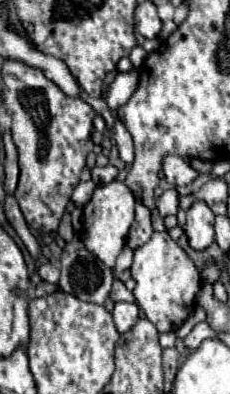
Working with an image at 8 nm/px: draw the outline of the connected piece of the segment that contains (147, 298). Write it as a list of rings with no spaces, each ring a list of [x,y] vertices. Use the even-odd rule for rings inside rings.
[[[153,232],[149,242],[135,250],[131,266],[131,278],[135,280],[135,302],[145,316],[157,326],[159,332],[177,330],[193,310],[193,298],[201,286],[201,276],[189,256],[171,240],[167,232]]]

